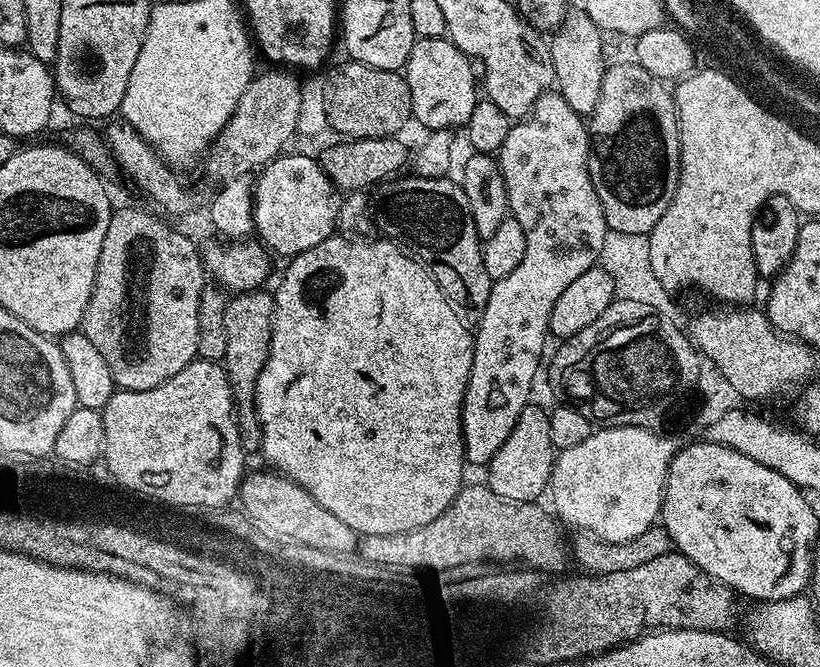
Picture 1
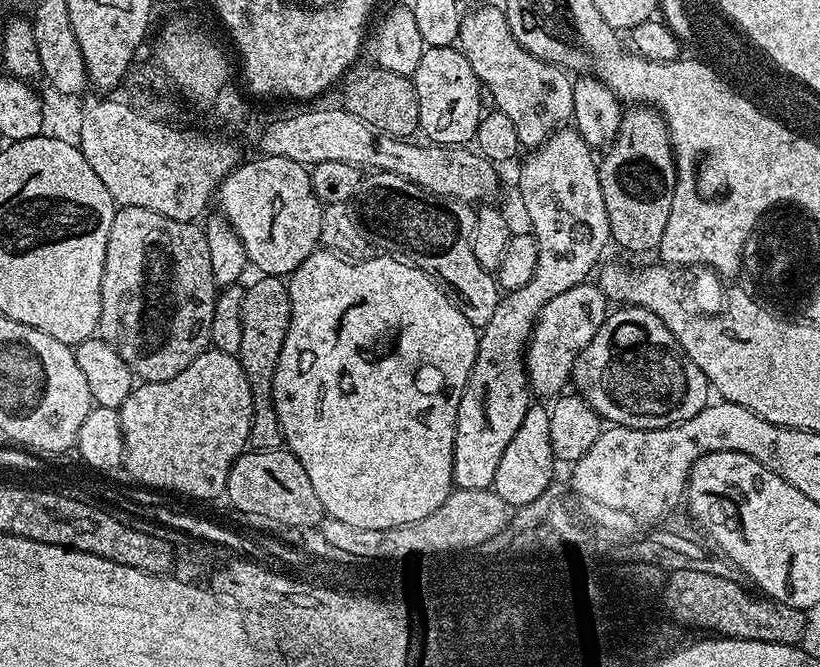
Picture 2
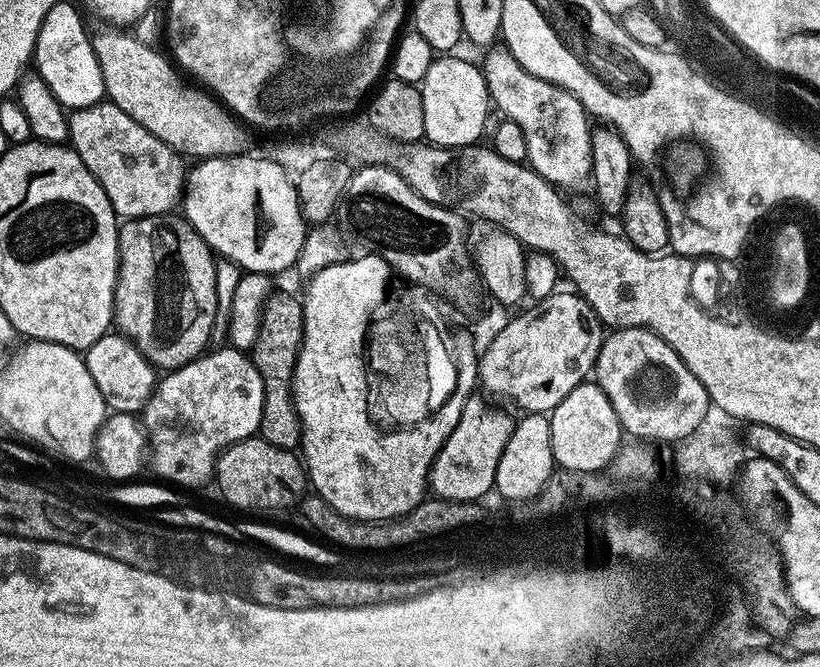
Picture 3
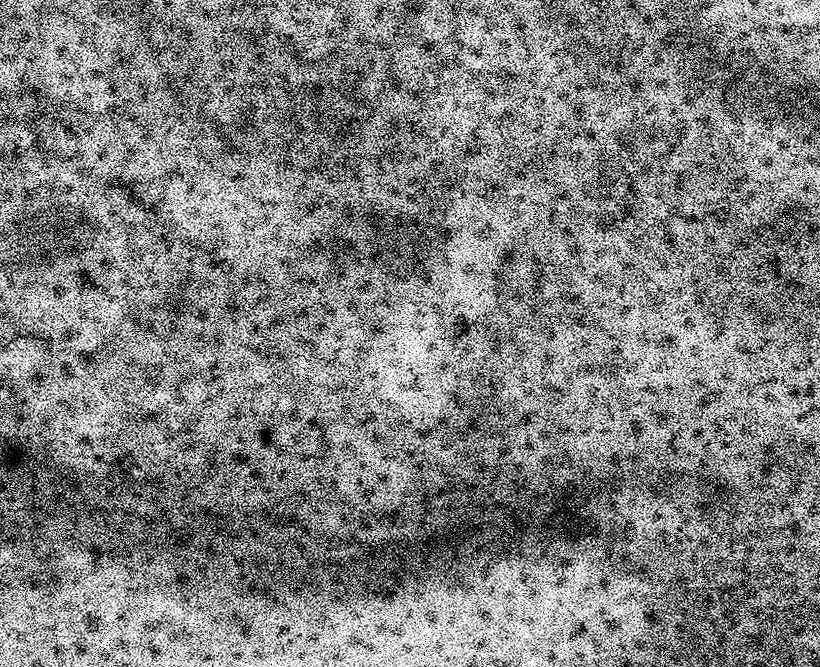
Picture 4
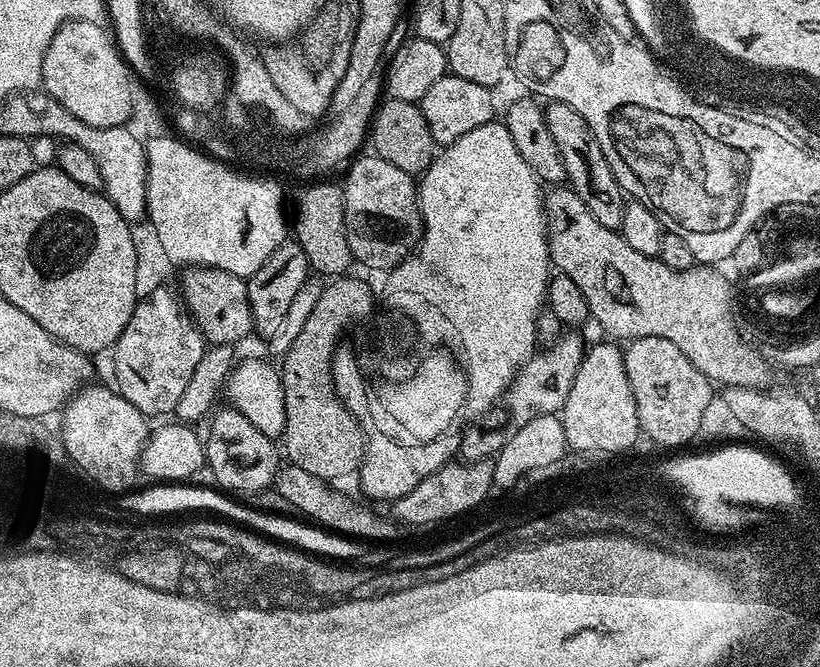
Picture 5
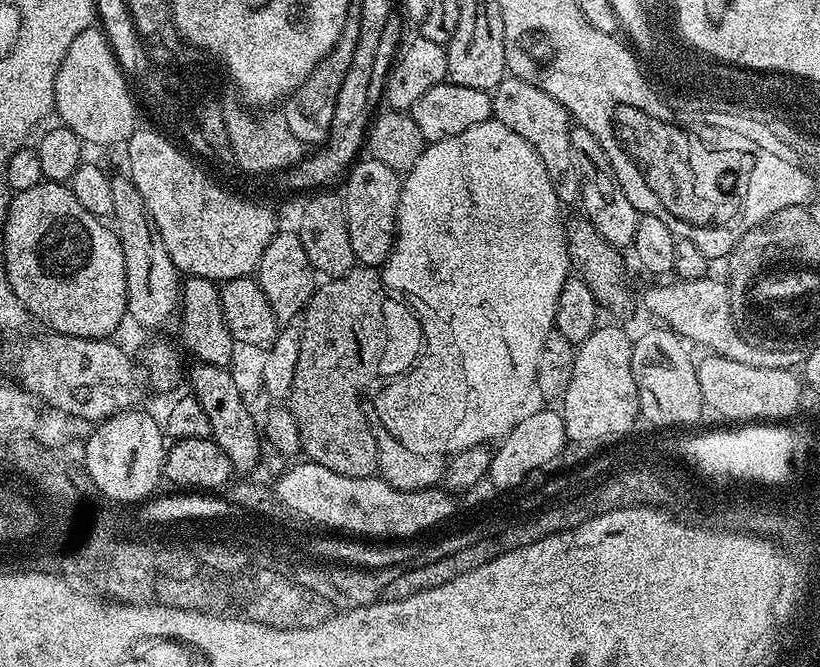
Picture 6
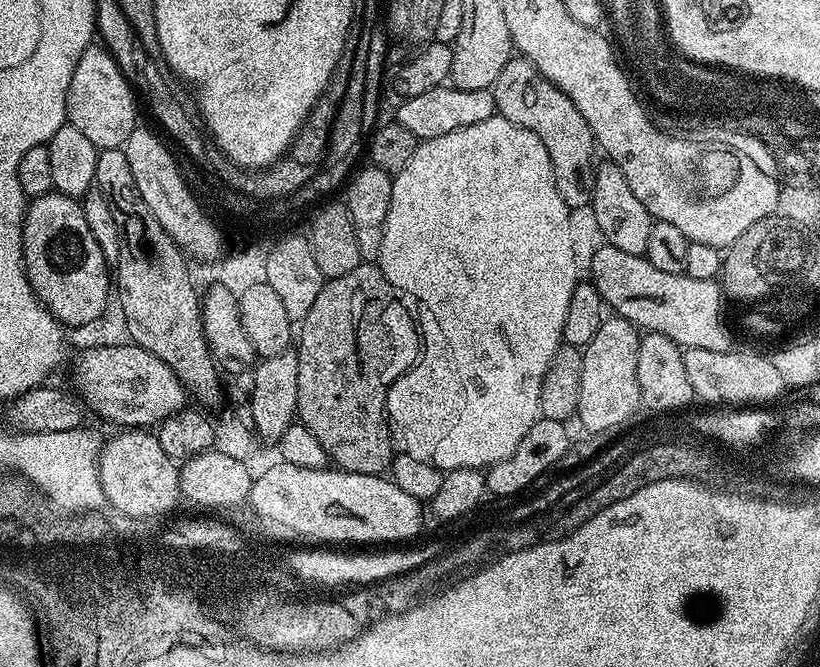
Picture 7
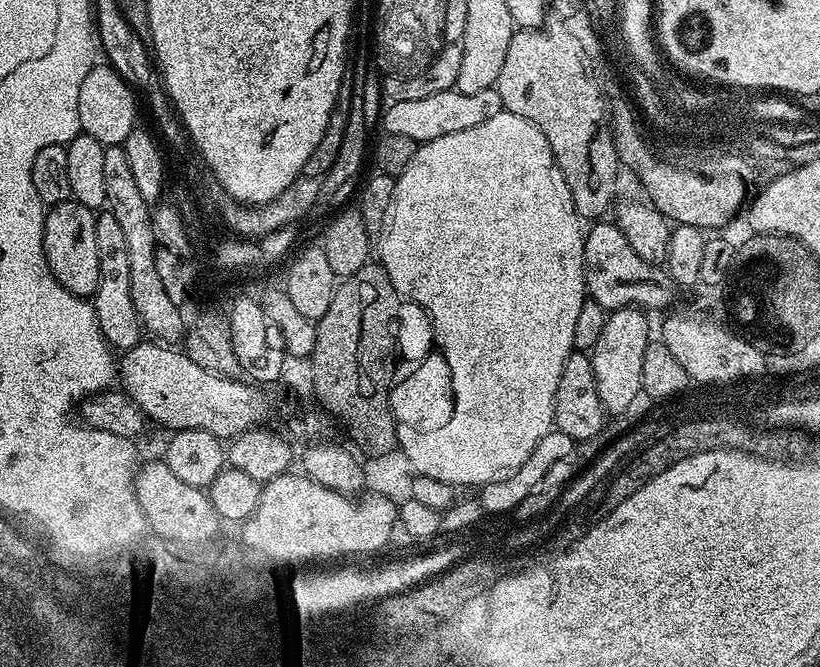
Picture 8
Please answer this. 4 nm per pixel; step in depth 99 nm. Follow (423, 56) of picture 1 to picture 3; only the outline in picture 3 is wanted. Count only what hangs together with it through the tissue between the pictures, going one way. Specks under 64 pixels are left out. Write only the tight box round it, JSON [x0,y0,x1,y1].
[418,55,490,150]

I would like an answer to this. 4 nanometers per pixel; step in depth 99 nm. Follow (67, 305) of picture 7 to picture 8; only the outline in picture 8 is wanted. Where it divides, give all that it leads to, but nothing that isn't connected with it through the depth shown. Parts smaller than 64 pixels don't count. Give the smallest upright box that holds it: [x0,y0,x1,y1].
[44,198,98,297]

